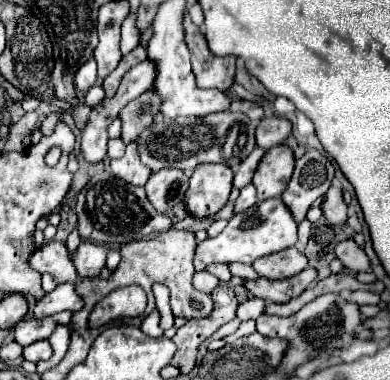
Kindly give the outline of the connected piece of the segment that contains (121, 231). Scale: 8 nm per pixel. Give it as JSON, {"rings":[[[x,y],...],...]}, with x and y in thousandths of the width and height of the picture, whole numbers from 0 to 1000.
{"rings":[[[279,447],[244,458],[228,474],[228,484],[203,505],[197,568],[203,568],[197,600],[208,626],[279,642],[279,647],[310,647],[336,632],[356,632],[356,626],[433,605],[444,595],[433,568],[397,558],[397,547],[377,526],[372,495],[336,489],[321,474],[305,474],[300,463],[290,463]]]}

